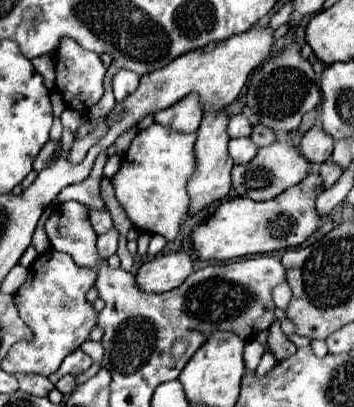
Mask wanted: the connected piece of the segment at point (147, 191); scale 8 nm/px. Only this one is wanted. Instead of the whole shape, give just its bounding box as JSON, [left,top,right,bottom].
[111,122,195,242]

